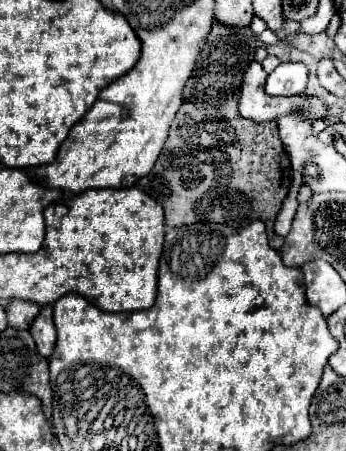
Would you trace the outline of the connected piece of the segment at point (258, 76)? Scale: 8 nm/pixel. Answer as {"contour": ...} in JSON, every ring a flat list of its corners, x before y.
{"contour":[[252,62,242,80,238,104,240,116,258,124,268,120,280,120,288,114,304,114,312,120,324,120,328,106,318,96,268,96,264,92,264,82,266,70,260,62]]}

